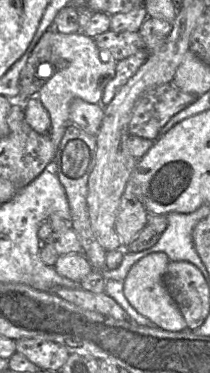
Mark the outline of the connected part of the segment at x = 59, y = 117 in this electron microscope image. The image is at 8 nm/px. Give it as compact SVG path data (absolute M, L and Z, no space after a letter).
M55 30L51 36L51 64L53 75L39 90L37 97L49 113L49 135L54 146L58 148L70 123L69 107L72 99L81 98L88 103L100 104L107 83L115 76L117 62L113 59L103 62L95 40L82 31L62 34Z

